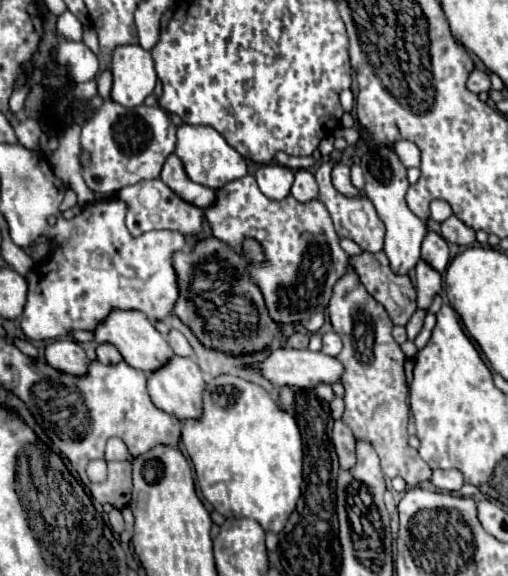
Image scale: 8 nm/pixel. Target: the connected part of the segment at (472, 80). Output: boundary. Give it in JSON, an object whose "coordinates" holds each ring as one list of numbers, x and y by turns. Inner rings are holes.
{"coordinates":[[474,70,468,78,468,90,474,92,474,94,480,94,480,92,488,92,492,86,490,86,490,76,482,70]]}

